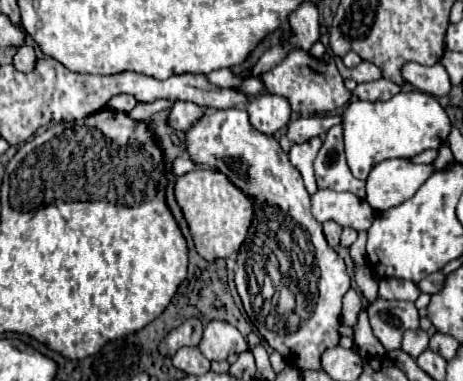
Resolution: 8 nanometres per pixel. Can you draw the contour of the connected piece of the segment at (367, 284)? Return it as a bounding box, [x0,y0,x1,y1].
[355,267,379,305]

